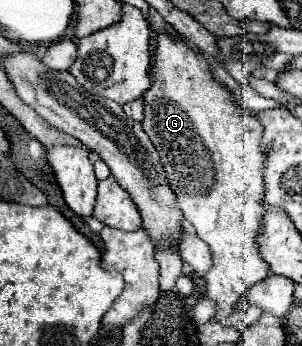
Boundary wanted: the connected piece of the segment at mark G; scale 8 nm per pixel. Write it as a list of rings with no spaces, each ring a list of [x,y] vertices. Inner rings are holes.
[[[168,31],[158,33],[152,67],[154,83],[142,95],[142,127],[160,155],[184,219],[190,221],[198,237],[210,245],[214,265],[206,275],[206,293],[218,303],[214,317],[222,325],[234,327],[244,319],[244,293],[248,293],[248,285],[254,285],[270,275],[268,263],[262,259],[256,243],[256,237],[260,237],[264,229],[264,167],[268,149],[264,147],[262,123],[258,121],[256,113],[246,109],[238,97],[214,77],[210,63],[188,45],[190,41],[180,35],[172,35]]]

